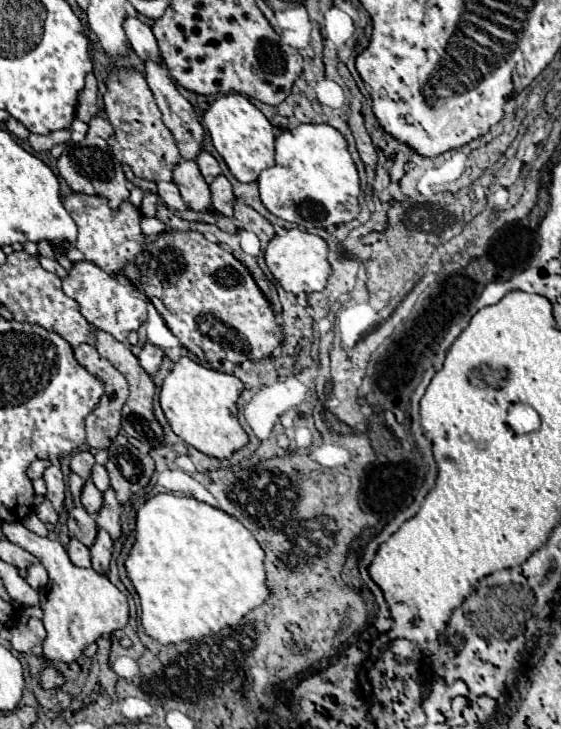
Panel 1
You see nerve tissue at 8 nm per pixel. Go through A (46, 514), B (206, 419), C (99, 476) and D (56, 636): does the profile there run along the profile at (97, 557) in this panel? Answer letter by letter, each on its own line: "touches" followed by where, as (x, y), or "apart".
A: apart
B: apart
C: apart
D: touches (98, 571)

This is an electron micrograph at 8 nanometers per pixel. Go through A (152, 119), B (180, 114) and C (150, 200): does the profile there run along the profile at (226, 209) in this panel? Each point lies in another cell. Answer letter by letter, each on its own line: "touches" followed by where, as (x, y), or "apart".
A: apart
B: apart
C: apart

